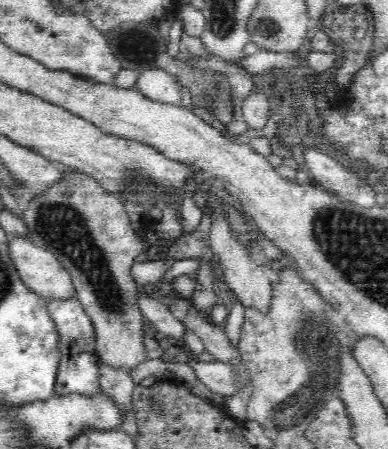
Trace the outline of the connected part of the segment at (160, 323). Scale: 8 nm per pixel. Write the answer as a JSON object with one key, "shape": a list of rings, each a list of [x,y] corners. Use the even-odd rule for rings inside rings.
{"shape":[[[138,290],[138,305],[144,319],[149,320],[155,328],[165,334],[167,338],[182,339],[186,325],[180,323],[158,299],[149,297],[149,294]]]}

